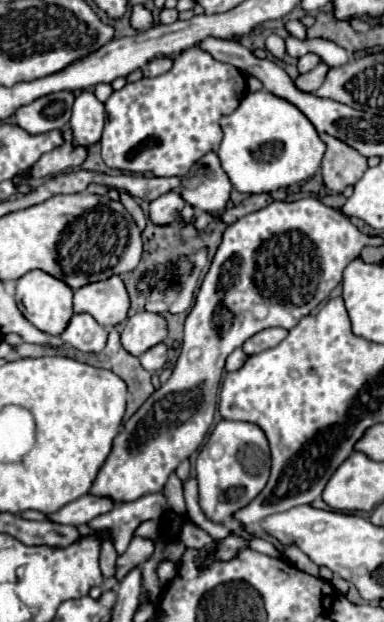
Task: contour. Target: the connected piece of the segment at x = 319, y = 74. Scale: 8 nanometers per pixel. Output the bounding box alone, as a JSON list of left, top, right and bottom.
[295,62,329,92]

